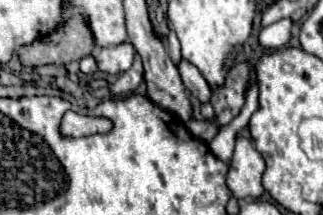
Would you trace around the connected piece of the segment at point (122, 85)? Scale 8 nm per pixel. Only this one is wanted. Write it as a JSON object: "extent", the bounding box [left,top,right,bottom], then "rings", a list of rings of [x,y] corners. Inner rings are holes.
{"extent":[110,55,144,97],"rings":[[[136,55],[134,65],[132,65],[128,71],[120,73],[118,79],[116,79],[116,83],[110,85],[110,95],[112,95],[112,97],[128,97],[128,95],[136,93],[136,89],[138,89],[140,83],[142,83],[142,79],[144,79],[142,61],[140,61],[140,57]]]}

